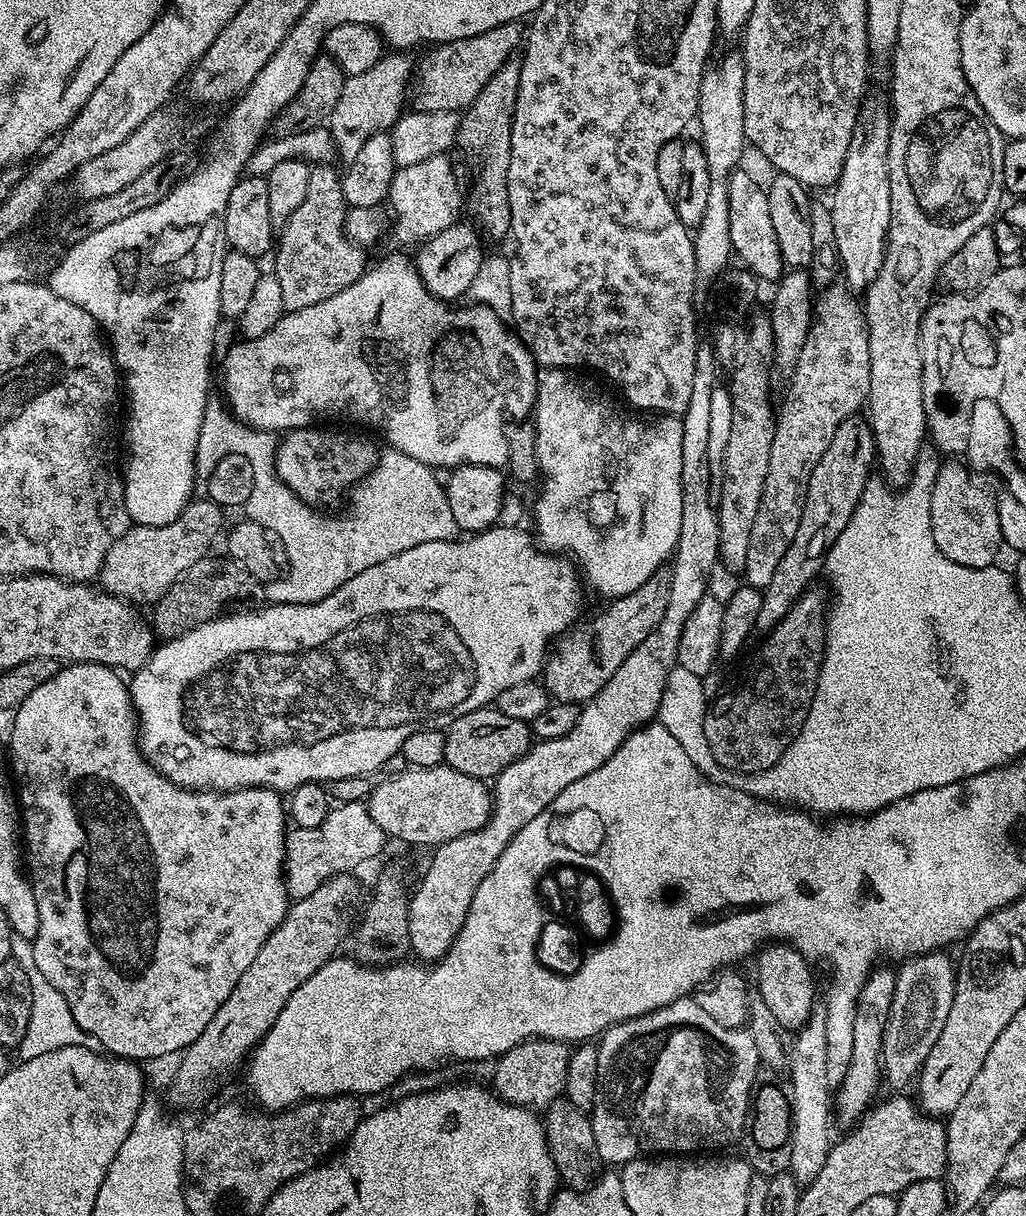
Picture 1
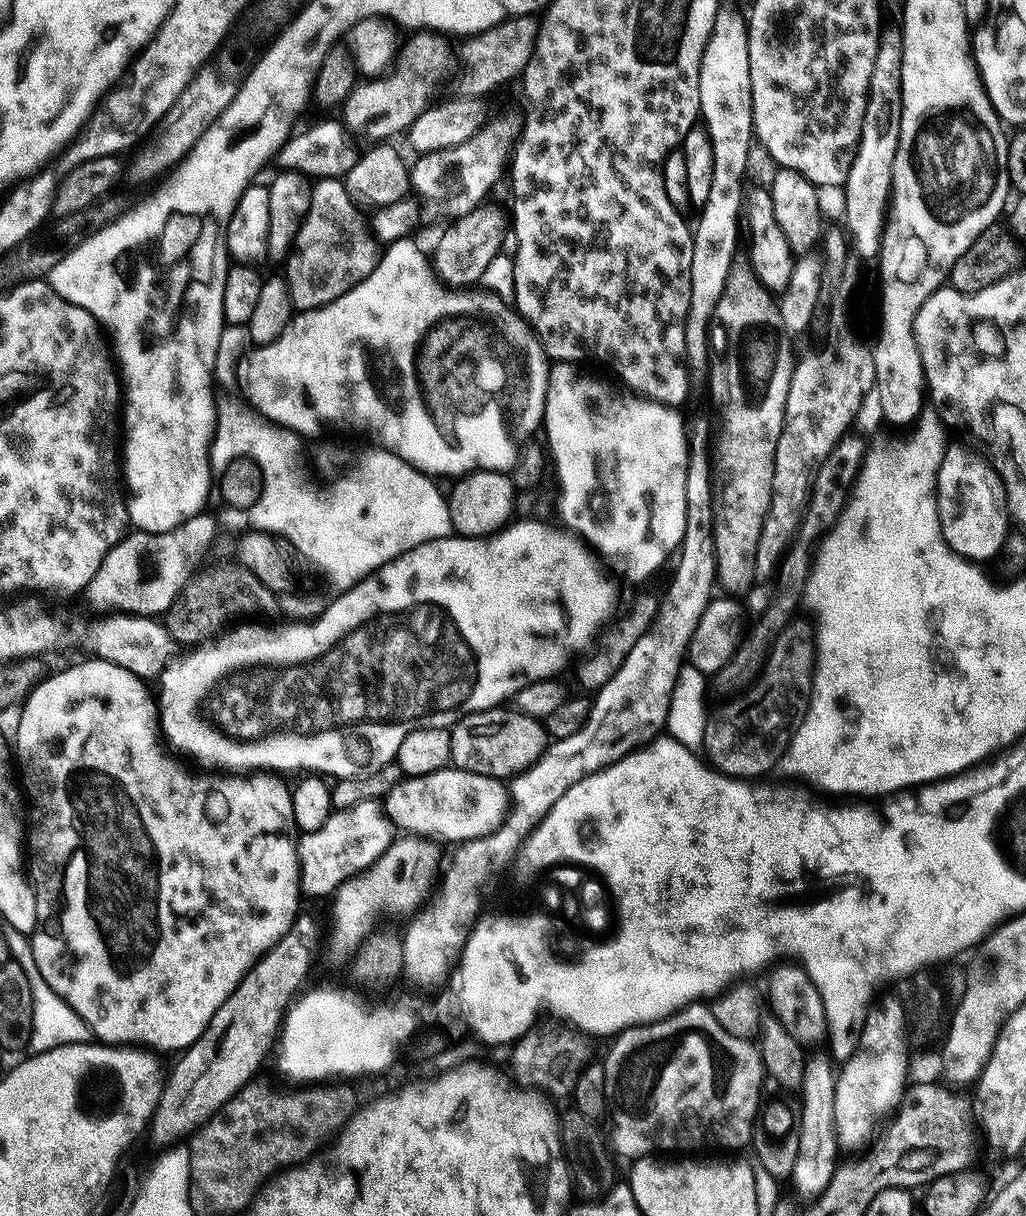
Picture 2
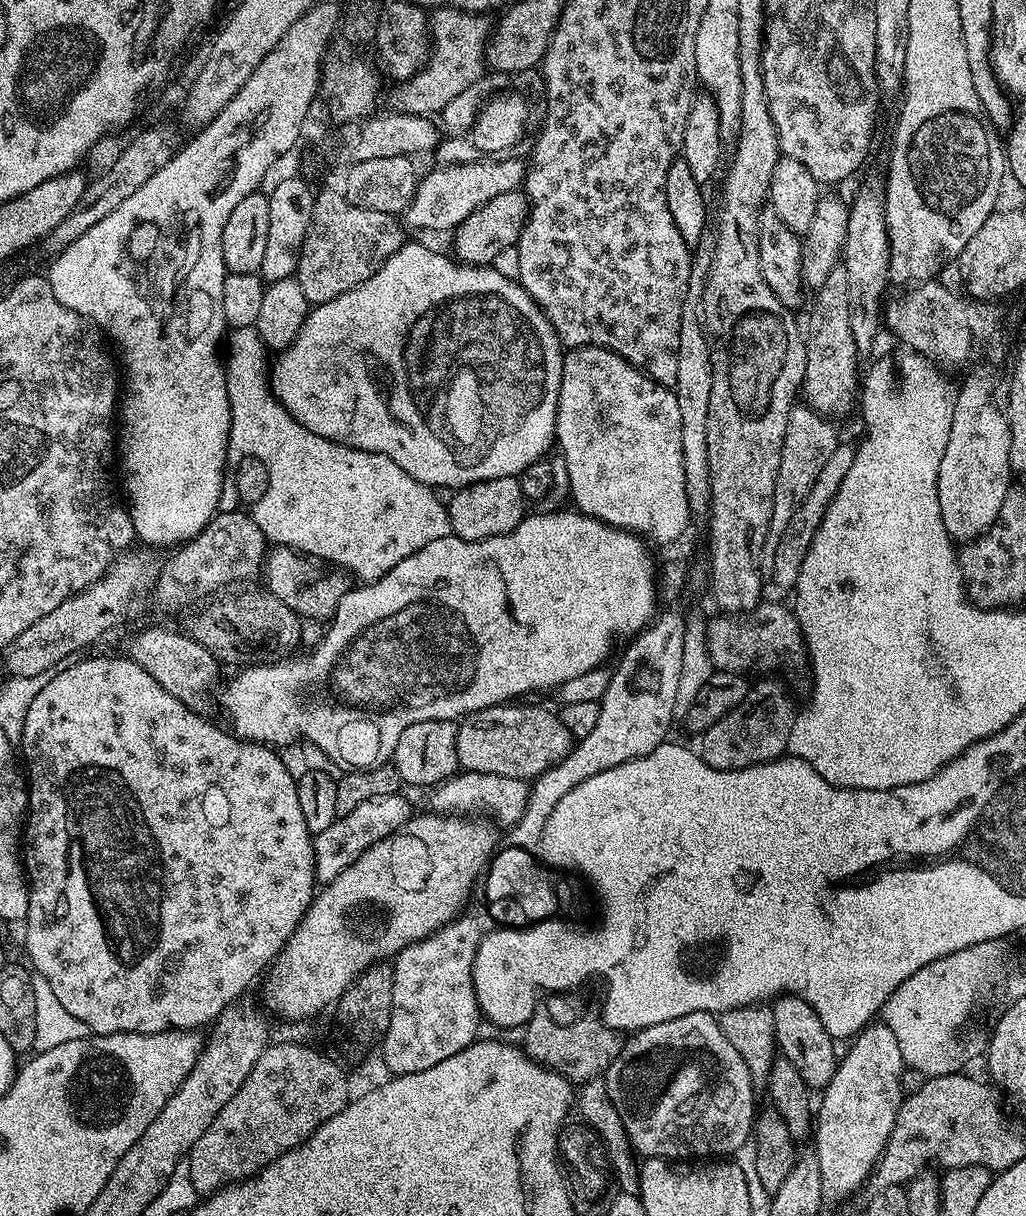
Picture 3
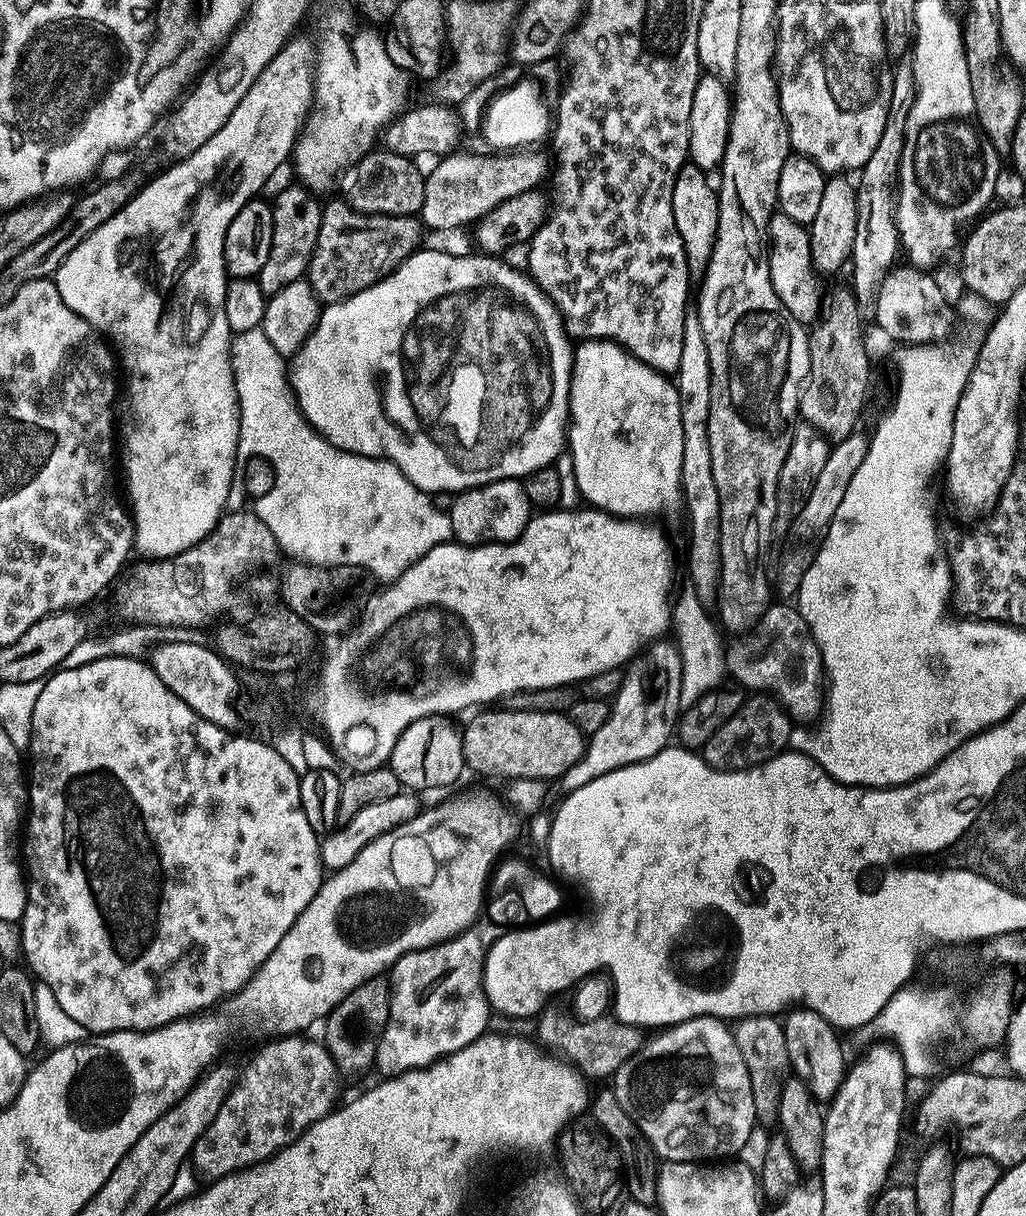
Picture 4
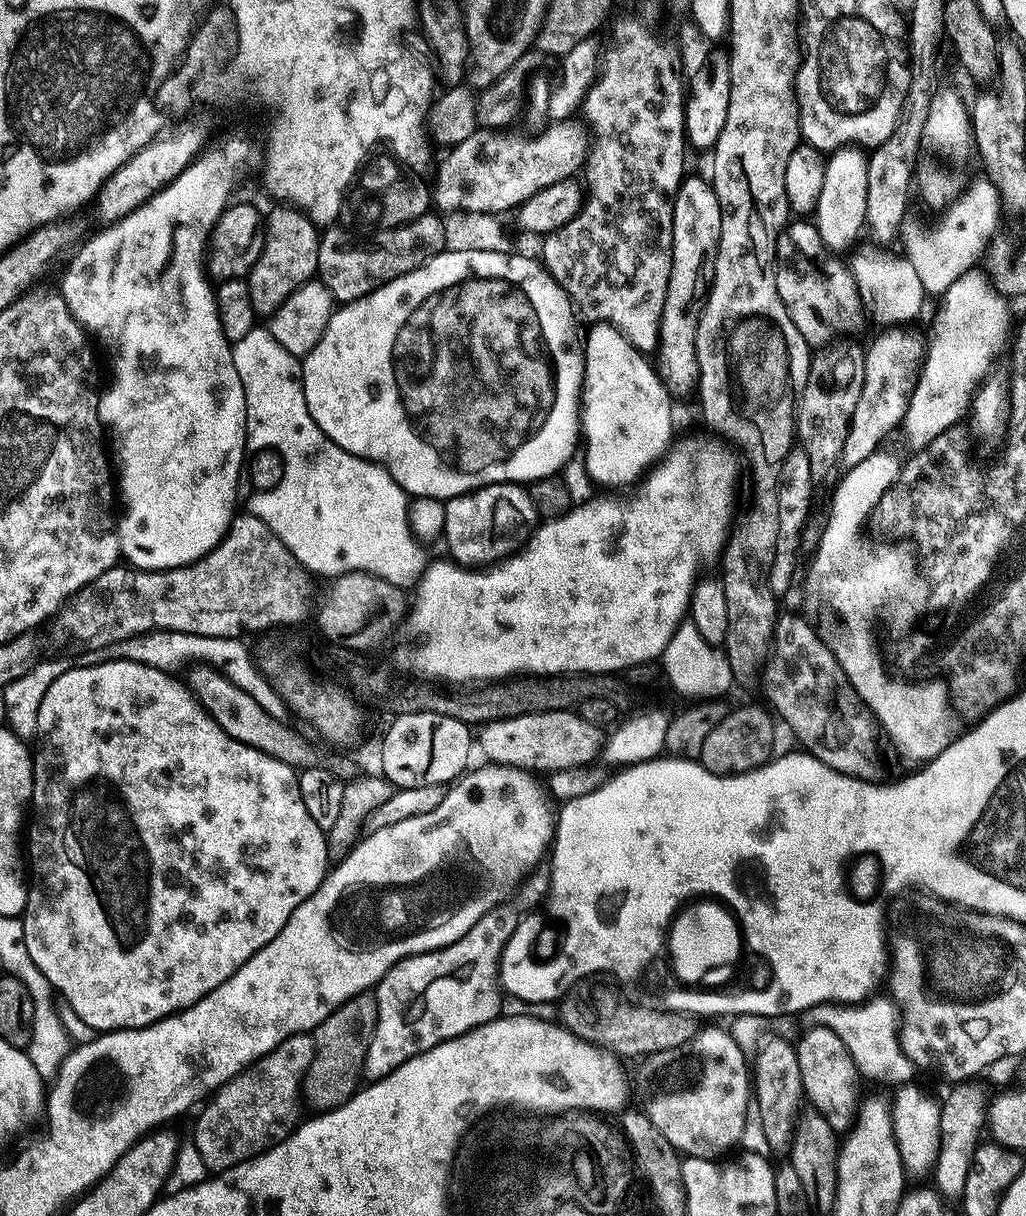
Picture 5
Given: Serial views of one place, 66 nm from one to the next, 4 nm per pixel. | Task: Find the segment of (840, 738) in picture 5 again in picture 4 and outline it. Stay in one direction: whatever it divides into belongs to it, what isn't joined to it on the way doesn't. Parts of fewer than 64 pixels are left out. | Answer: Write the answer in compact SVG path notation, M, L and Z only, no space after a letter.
M788 602L770 603L754 628L755 634L755 655L764 657L764 660L760 658L760 664L764 664L764 680L760 680L764 694L771 694L793 721L811 725L811 720L821 715L826 704L826 673L800 609Z

